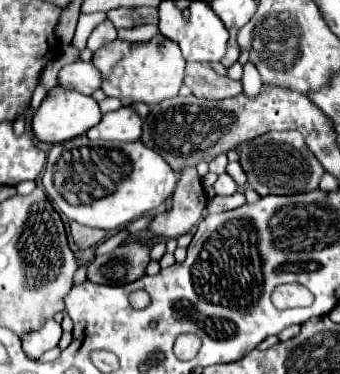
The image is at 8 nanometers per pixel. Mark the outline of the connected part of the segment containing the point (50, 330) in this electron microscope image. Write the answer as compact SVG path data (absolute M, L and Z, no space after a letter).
M48 318L41 329L22 336L24 352L32 358L40 358L46 351L58 346L63 330L54 318Z

